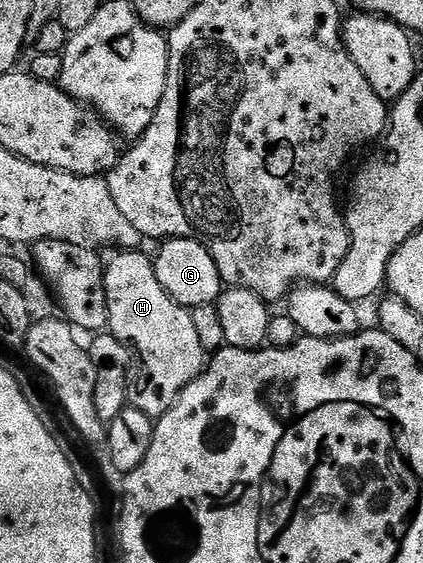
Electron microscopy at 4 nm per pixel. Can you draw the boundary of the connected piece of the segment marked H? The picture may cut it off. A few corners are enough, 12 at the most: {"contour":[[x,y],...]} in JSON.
{"contour":[[153,258],[105,264],[108,331],[132,352],[129,402],[157,421],[202,374],[191,312]]}

